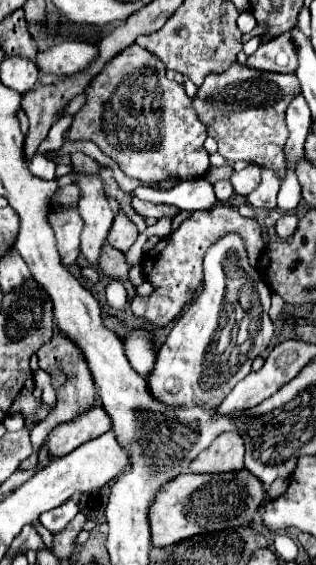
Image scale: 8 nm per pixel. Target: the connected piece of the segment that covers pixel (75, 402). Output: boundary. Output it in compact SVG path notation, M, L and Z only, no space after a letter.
M54 327L52 339L50 339L48 343L44 343L44 345L38 349L36 355L38 355L38 365L40 365L40 369L44 369L44 371L54 371L54 367L62 367L62 371L66 371L66 383L64 383L64 387L58 391L58 403L56 403L54 411L52 411L42 423L38 423L38 425L34 427L34 431L32 431L32 455L30 455L26 461L22 461L22 465L20 465L22 469L28 469L28 467L32 467L34 463L38 463L38 449L42 447L42 443L44 443L48 431L52 431L52 429L54 429L56 425L60 425L60 423L66 423L66 421L74 419L76 415L80 415L80 413L84 413L84 411L88 411L88 409L94 405L94 399L96 399L94 379L92 379L92 373L90 373L90 369L88 369L88 363L86 363L82 351L78 351L78 345L72 343L68 337L64 337L56 327Z

